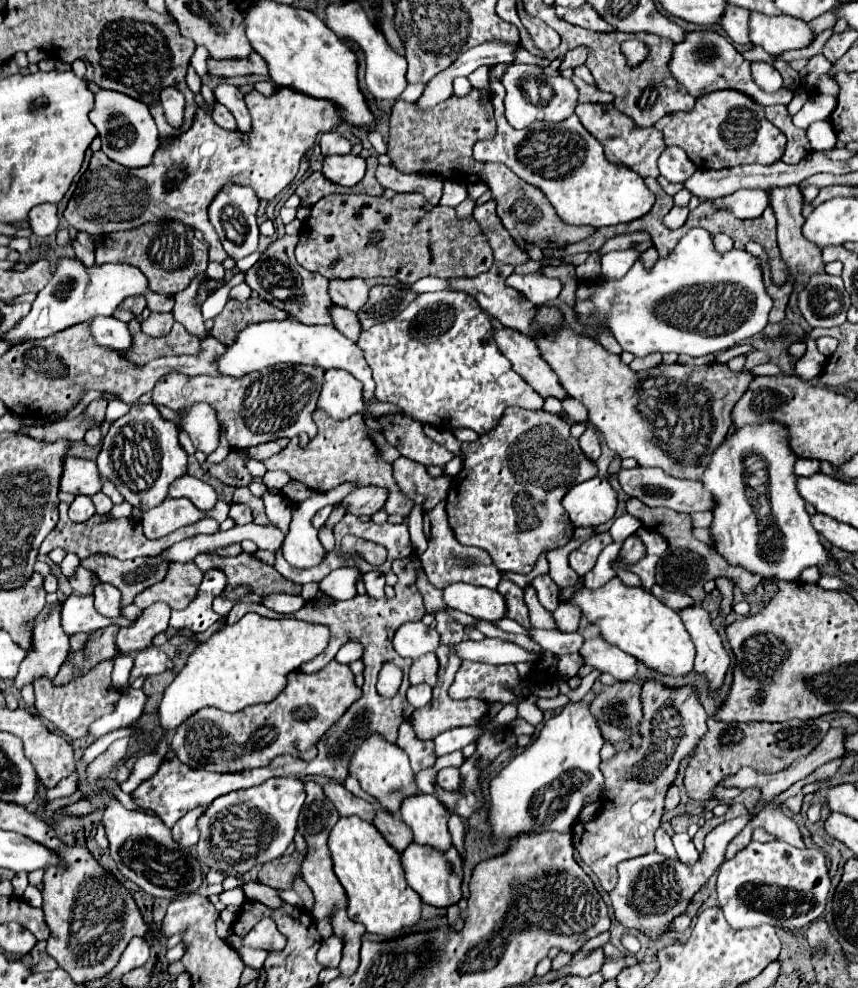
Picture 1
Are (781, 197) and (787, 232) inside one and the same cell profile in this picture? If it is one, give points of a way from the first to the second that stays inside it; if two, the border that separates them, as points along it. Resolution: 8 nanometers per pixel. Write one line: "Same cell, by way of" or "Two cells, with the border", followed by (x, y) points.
Same cell, by way of (784, 215)

